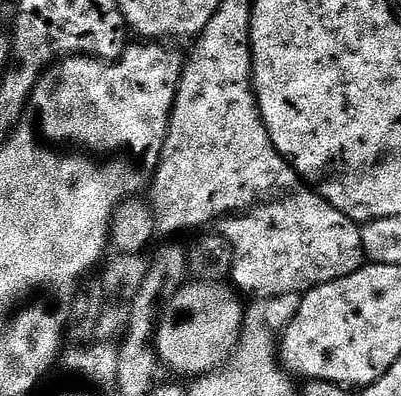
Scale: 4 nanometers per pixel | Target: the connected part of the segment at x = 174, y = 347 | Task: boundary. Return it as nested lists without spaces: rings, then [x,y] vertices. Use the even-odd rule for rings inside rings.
[[[192,281],[184,285],[173,296],[173,300],[165,307],[159,317],[159,325],[155,331],[155,352],[164,367],[176,370],[179,374],[191,374],[190,376],[202,376],[218,370],[239,345],[239,333],[243,330],[244,303],[240,295],[230,285],[218,282]]]

